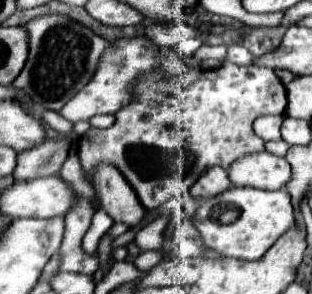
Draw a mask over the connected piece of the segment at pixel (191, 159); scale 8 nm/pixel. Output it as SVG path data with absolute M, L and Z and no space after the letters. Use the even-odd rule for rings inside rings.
M168 57L166 69L180 71L182 81L162 81L160 71L142 77L136 89L138 97L116 113L110 129L90 127L80 137L78 157L84 173L90 175L102 161L116 165L134 187L146 211L158 209L170 197L182 195L182 177L184 185L190 187L210 167L228 169L236 159L264 151L264 139L254 133L252 123L262 115L282 115L288 103L286 87L268 67L224 63L218 69L202 71L182 65L176 57ZM170 143L184 145L170 151ZM158 169L162 169L160 175L156 175Z

